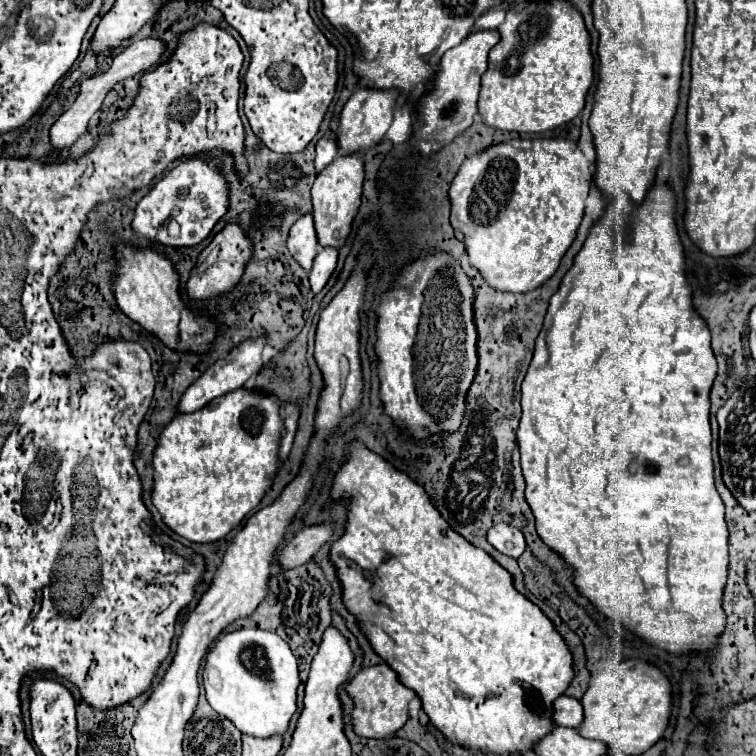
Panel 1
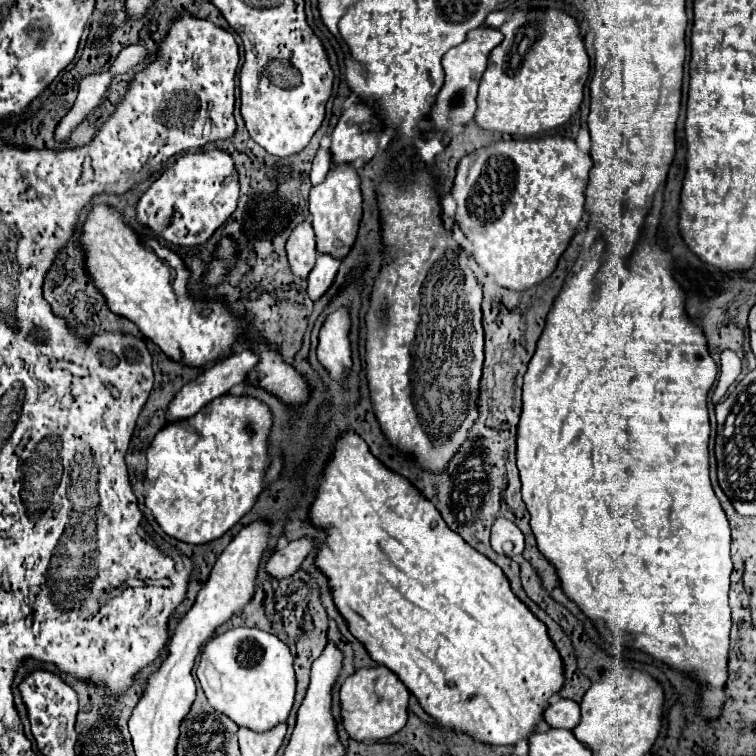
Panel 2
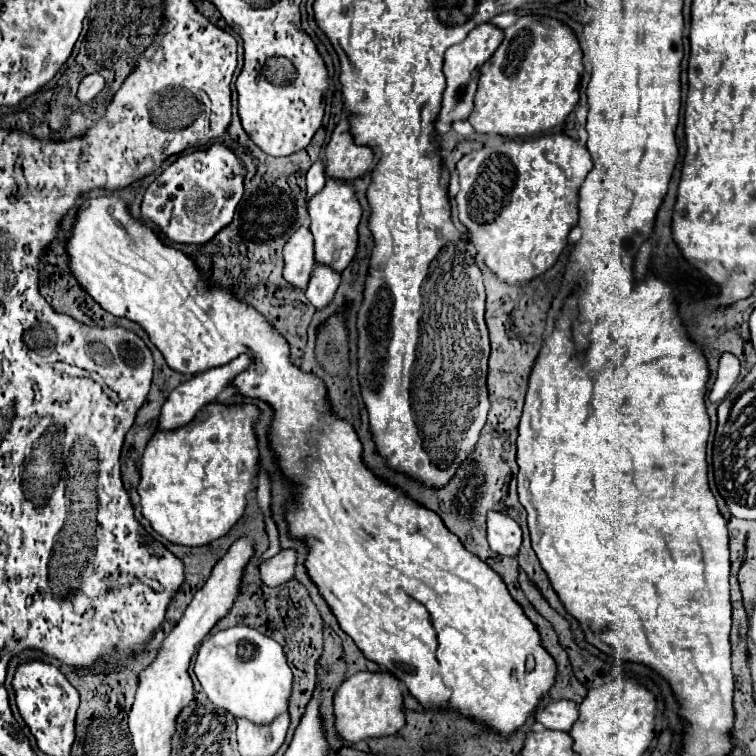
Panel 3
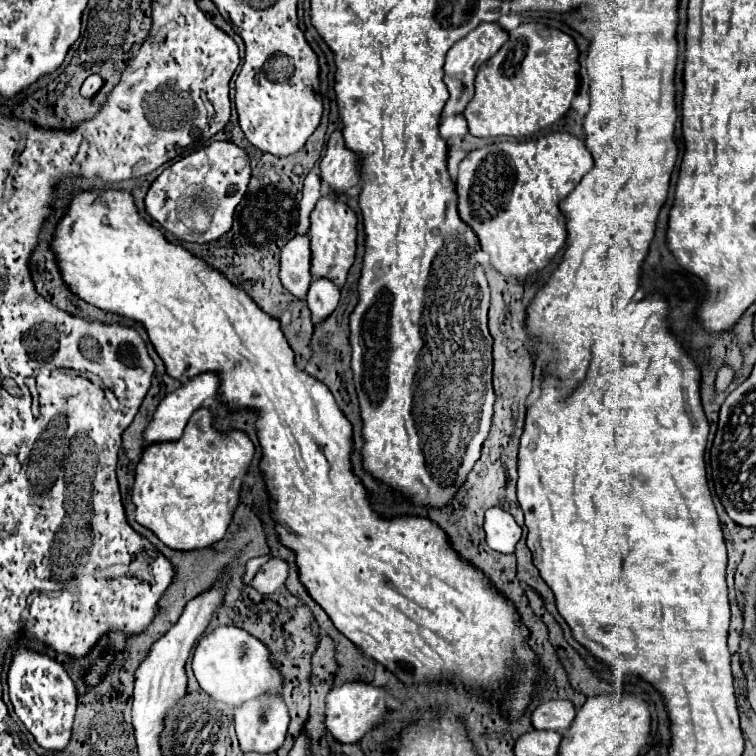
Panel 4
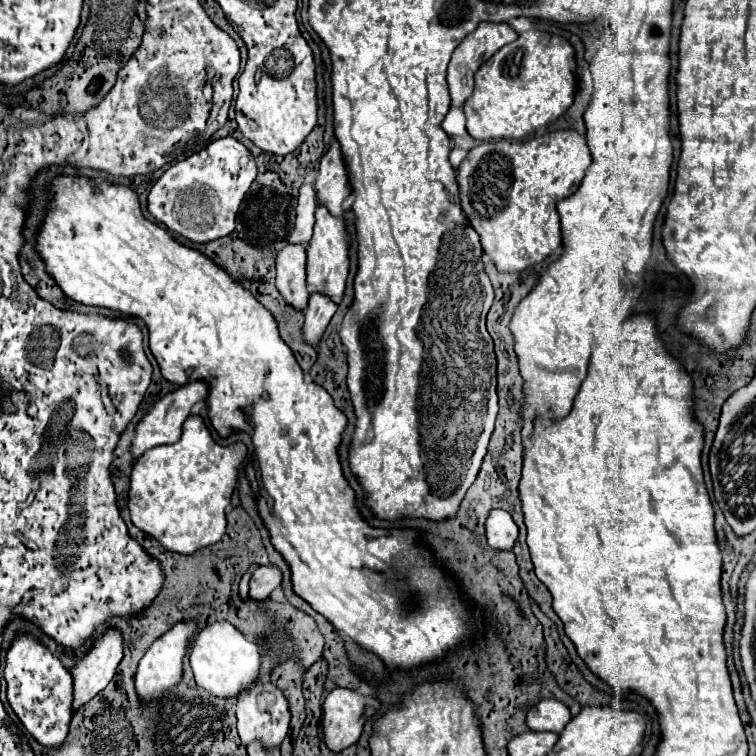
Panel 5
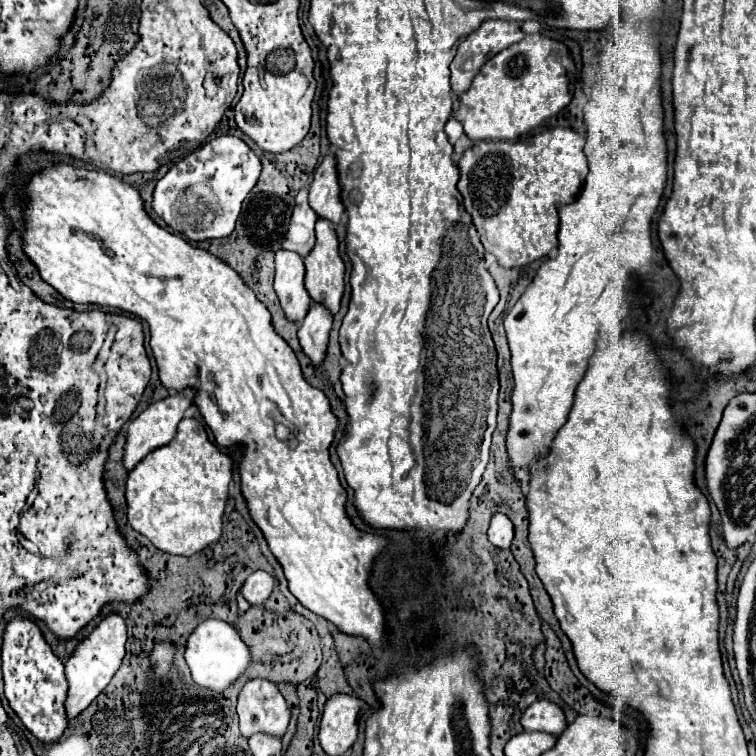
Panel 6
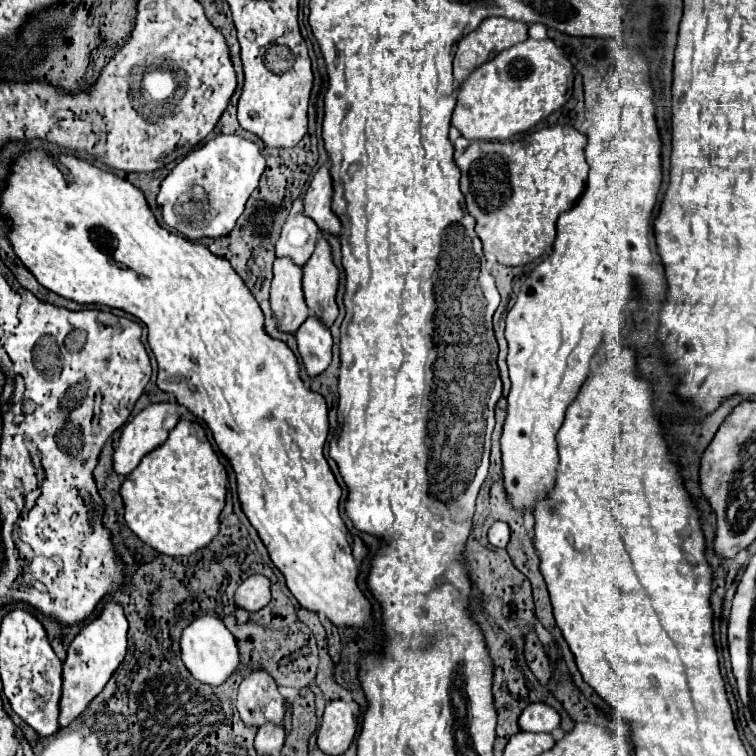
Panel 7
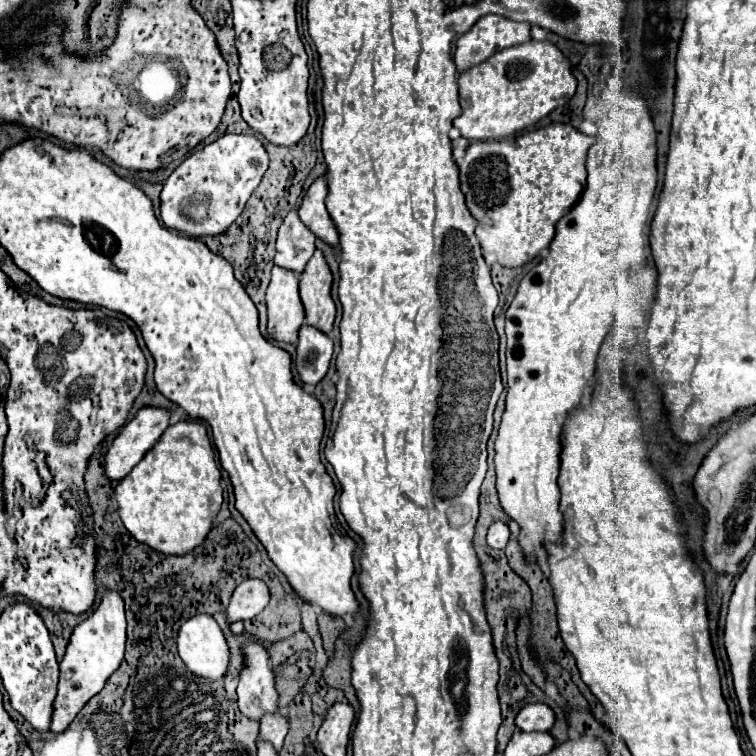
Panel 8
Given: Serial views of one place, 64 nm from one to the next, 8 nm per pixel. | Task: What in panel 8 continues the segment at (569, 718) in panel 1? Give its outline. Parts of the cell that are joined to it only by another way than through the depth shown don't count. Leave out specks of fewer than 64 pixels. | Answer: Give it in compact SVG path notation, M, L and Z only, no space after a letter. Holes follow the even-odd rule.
M526 704L514 724L522 732L548 732L554 724L554 712L546 704Z

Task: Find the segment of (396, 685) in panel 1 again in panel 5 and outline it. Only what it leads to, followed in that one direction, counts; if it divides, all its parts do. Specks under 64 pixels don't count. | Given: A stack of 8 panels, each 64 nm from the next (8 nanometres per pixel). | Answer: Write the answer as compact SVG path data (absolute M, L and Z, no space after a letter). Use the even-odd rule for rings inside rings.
M344 688L332 690L324 700L324 744L332 752L342 752L344 748L356 744L366 718L378 708L380 702L372 696L360 696L358 692Z

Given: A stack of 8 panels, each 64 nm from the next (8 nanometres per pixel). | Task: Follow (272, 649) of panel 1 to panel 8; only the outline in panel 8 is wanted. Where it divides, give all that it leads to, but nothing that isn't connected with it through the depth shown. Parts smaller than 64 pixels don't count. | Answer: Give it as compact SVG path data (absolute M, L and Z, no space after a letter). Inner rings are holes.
M194 614L178 630L178 656L202 678L218 680L228 668L228 644L216 620L208 614Z

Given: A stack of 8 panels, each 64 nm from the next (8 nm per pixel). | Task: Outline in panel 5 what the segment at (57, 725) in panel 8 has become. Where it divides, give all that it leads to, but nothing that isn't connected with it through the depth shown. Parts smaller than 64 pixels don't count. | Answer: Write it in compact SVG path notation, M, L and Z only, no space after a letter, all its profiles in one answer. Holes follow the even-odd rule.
M106 628L80 660L70 668L74 680L72 710L76 712L86 700L92 700L112 680L124 656L124 638L118 628Z

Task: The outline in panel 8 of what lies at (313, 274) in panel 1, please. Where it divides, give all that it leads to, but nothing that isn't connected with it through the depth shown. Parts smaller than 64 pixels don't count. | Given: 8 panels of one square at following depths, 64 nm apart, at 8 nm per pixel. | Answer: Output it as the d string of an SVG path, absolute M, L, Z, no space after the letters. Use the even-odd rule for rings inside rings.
M304 324L300 328L296 358L294 358L300 382L306 384L308 388L314 388L326 376L330 358L332 358L332 340L320 330Z

